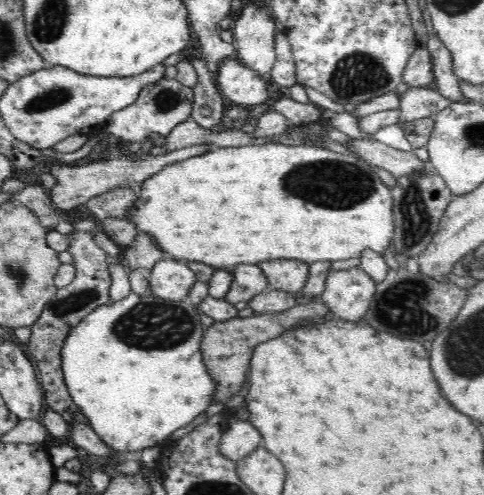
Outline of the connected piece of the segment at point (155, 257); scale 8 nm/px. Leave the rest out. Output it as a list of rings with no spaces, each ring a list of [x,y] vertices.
[[[145,235],[136,236],[130,246],[121,247],[122,263],[127,270],[148,268],[154,266],[159,259],[164,259],[167,254],[158,249],[158,245],[151,242],[151,238]]]

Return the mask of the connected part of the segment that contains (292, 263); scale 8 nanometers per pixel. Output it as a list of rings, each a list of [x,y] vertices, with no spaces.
[[[296,258],[263,259],[258,265],[267,276],[269,288],[299,295],[308,280],[308,264]]]

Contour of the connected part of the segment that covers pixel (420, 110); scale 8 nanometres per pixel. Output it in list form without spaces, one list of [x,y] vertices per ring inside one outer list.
[[[420,87],[408,88],[401,98],[399,111],[404,121],[434,118],[435,114],[449,105],[451,100],[442,96],[437,90]]]

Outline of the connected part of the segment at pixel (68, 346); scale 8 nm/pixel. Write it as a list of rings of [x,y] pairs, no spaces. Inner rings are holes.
[[[152,293],[138,298],[136,294],[130,294],[128,298],[116,302],[114,306],[110,303],[102,304],[88,311],[79,322],[68,327],[68,332],[64,335],[62,342],[62,369],[66,386],[69,390],[72,401],[78,407],[79,413],[82,413],[87,424],[92,426],[91,430],[98,436],[99,440],[106,444],[107,448],[114,452],[128,452],[128,450],[142,451],[142,448],[155,446],[160,440],[164,440],[174,434],[176,430],[188,426],[196,416],[206,413],[210,406],[210,394],[212,394],[213,382],[208,377],[207,367],[203,365],[203,358],[200,355],[199,342],[202,340],[203,324],[200,321],[200,313],[194,306],[192,301],[186,300],[166,300],[158,298],[157,295],[152,296]]]

